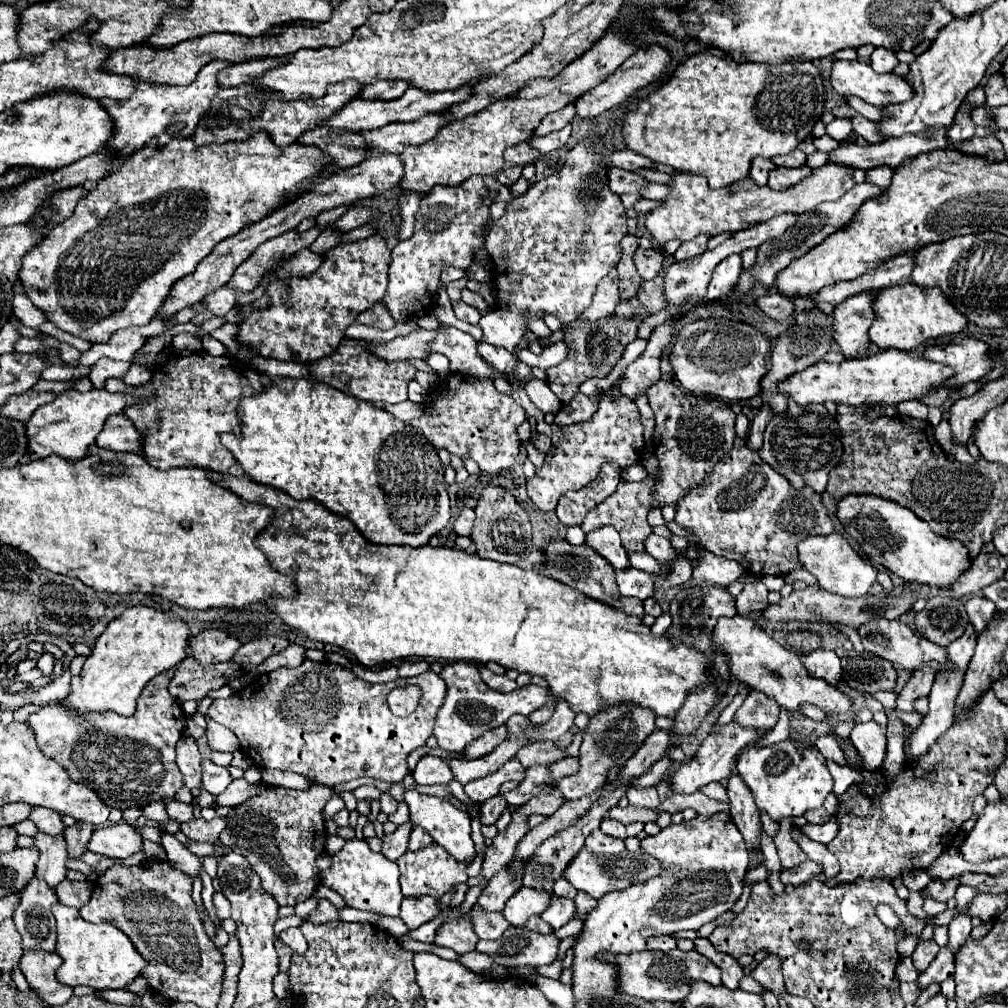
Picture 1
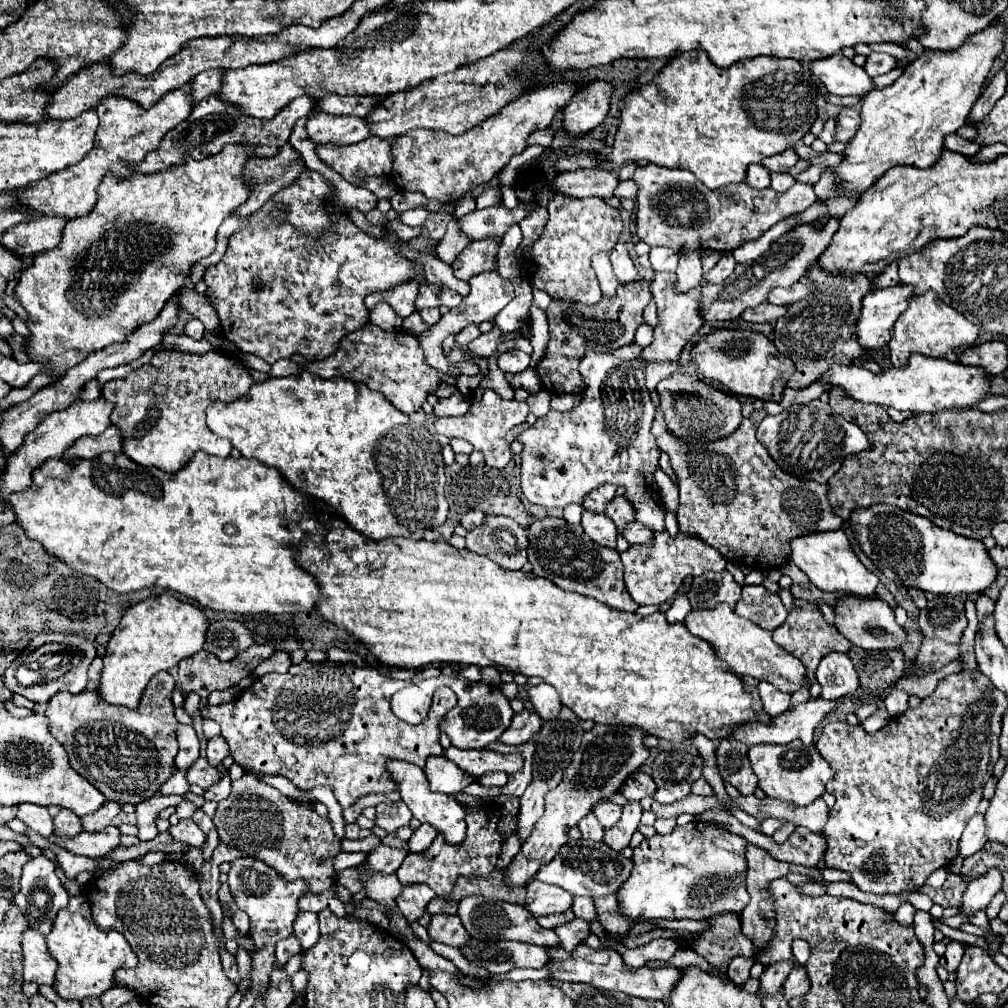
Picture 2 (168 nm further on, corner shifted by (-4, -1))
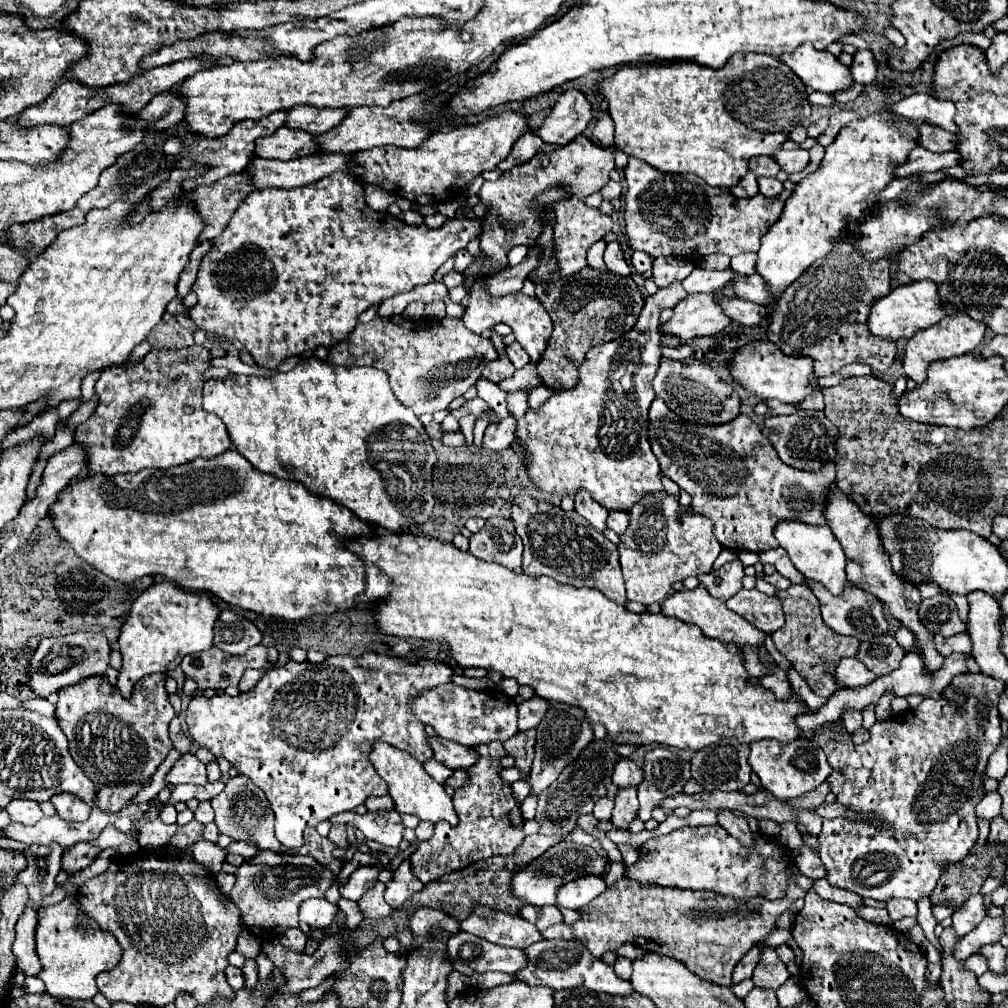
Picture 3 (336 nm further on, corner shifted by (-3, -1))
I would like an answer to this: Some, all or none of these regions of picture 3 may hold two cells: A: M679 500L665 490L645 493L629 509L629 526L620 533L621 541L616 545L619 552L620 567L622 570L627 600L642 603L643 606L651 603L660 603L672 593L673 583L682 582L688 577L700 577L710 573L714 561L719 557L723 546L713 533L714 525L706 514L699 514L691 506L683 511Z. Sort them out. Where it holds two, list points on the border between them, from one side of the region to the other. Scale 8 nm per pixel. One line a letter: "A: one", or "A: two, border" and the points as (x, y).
A: one

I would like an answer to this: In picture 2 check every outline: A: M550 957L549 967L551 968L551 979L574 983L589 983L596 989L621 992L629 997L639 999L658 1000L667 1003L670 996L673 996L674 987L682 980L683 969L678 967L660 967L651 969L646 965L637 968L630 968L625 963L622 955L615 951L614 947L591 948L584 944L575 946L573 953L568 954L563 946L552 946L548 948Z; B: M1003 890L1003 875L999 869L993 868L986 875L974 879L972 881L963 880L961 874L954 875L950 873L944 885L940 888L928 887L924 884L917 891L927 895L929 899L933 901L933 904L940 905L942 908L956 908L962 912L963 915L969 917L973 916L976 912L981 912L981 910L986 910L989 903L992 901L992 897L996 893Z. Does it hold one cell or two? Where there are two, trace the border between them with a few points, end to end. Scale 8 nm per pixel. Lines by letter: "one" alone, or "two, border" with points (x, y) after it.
A: one
B: two, border (969, 882), (961, 896), (960, 910)

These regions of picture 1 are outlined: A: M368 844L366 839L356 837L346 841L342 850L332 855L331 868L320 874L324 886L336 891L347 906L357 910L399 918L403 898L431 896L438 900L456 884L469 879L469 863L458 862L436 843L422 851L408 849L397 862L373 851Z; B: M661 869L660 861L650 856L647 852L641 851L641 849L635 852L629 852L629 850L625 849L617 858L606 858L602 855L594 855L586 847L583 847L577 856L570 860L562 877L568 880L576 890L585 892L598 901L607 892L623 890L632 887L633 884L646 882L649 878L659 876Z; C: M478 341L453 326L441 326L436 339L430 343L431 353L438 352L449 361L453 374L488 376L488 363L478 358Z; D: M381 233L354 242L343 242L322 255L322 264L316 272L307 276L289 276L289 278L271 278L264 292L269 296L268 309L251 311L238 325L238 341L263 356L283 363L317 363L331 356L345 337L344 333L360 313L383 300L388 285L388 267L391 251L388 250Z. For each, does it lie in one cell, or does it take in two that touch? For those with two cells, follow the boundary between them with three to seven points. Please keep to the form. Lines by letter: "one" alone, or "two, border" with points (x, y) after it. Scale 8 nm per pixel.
A: two, border (396, 862), (399, 870), (399, 886), (404, 897)
B: one
C: one
D: one

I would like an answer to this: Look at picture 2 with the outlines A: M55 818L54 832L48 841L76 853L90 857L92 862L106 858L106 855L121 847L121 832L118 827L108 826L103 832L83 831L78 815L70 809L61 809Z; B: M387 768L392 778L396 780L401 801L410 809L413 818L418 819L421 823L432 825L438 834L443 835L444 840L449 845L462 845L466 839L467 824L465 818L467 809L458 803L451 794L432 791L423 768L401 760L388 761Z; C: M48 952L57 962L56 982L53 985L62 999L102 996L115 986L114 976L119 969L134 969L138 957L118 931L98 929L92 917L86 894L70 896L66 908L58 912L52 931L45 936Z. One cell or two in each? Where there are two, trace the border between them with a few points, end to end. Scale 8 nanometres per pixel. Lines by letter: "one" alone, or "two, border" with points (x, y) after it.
A: two, border (54, 831), (63, 839), (69, 839), (82, 831)
B: one
C: one

